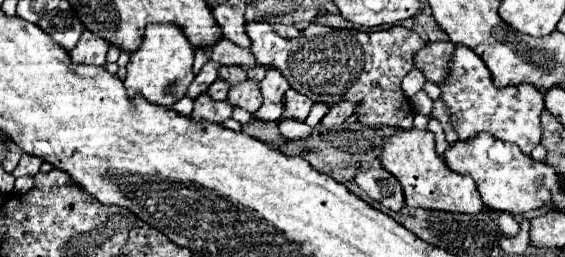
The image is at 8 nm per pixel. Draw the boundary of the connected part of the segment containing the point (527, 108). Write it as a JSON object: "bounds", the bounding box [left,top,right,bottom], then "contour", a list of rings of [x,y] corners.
{"bounds":[440,45,544,155],"contour":[[[464,45],[454,49],[450,75],[442,81],[440,91],[440,99],[448,105],[458,139],[466,141],[480,131],[486,131],[496,139],[516,143],[526,155],[540,143],[540,111],[544,109],[544,95],[530,85],[508,85],[506,89],[498,89],[494,81],[490,81],[490,71],[472,49],[466,49]]]}

